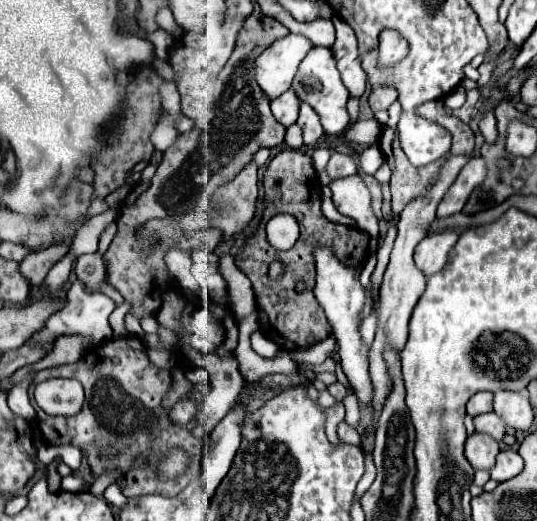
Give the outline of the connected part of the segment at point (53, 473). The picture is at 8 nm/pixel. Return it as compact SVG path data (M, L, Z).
M54 459L54 461L48 465L48 491L50 491L50 493L56 493L56 491L58 491L58 471L56 471L58 463L60 463L60 459Z

